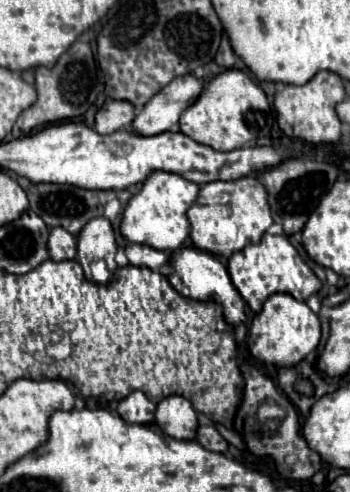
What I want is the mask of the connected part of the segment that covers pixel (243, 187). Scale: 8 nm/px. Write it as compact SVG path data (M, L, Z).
M244 176L232 182L210 182L198 192L196 202L186 212L190 222L190 238L196 248L210 252L214 256L230 258L248 244L260 242L264 232L272 224L270 206L266 200L266 190L256 176Z

